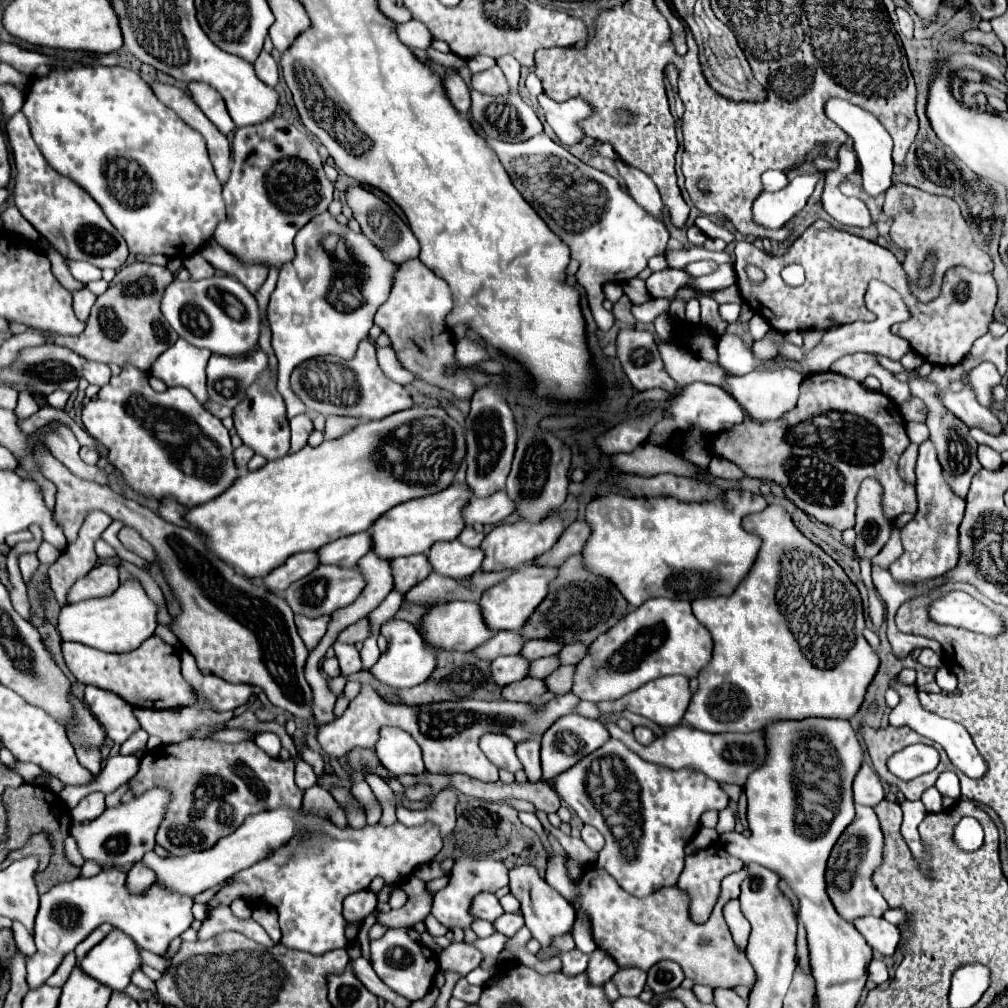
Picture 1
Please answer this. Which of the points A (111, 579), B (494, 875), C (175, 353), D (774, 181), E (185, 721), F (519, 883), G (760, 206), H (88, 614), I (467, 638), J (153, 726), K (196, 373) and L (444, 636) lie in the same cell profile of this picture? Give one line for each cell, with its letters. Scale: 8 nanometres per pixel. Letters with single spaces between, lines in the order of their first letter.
A
B
C K
D
E J
F
G
H
I L

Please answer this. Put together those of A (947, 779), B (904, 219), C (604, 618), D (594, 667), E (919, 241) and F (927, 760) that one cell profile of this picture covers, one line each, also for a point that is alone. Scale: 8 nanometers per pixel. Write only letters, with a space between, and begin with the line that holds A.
A
B E
C
D
F

